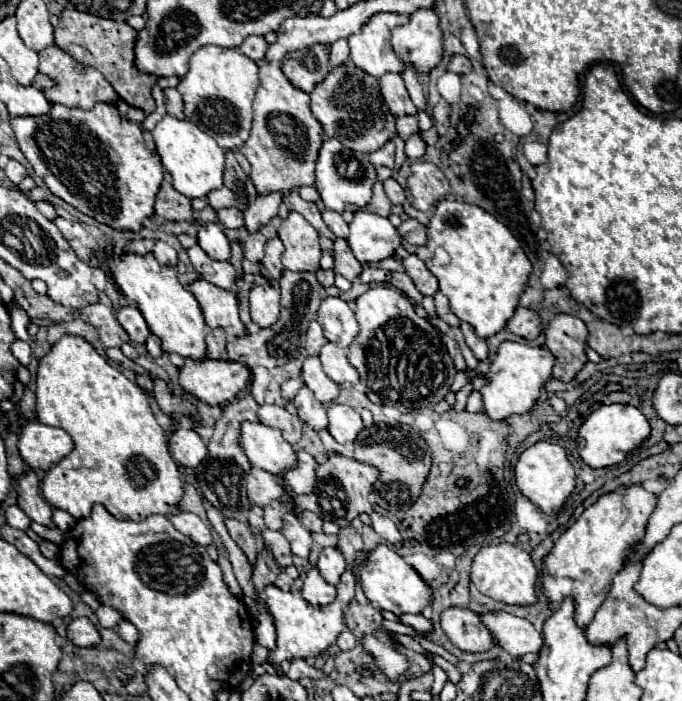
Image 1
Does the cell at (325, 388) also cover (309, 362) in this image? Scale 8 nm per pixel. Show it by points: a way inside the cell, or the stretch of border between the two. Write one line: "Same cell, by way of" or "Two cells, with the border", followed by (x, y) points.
Same cell, by way of (318, 375)

